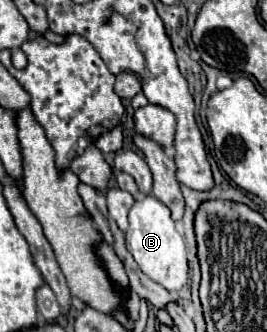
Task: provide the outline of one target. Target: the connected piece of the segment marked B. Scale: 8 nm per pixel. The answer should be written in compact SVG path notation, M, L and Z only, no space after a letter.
M147 195L143 199L137 199L135 205L131 207L129 229L127 229L127 249L133 255L139 269L155 283L163 285L169 291L179 291L181 287L185 287L189 279L185 239L181 233L177 233L177 227L171 219L171 211L157 197Z

